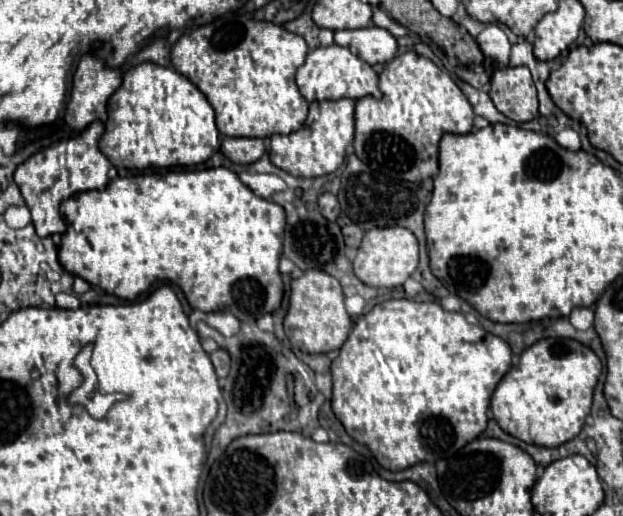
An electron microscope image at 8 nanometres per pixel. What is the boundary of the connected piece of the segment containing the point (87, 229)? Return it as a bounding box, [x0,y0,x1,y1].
[58,168,286,322]

